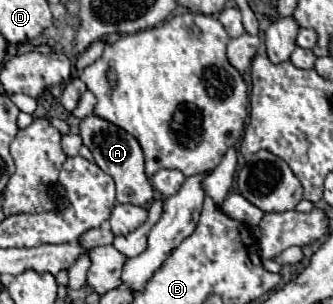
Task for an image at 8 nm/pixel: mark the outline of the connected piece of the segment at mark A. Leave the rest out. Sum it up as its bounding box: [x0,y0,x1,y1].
[80,114,154,206]

